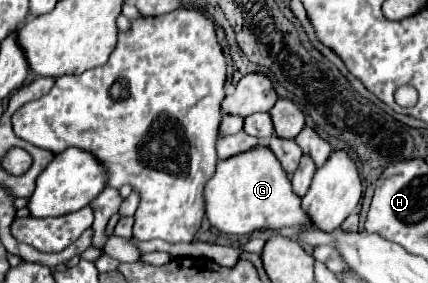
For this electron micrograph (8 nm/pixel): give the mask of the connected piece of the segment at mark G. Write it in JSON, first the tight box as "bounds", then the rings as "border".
{"bounds":[204,148,316,234],"border":[[[254,148],[246,152],[244,156],[232,156],[230,160],[222,160],[214,172],[214,176],[208,180],[204,188],[204,202],[206,202],[206,216],[212,228],[226,232],[226,234],[250,234],[260,228],[286,228],[286,226],[304,226],[306,230],[316,230],[310,220],[306,220],[306,214],[300,208],[300,198],[294,196],[288,176],[282,172],[282,166],[278,164],[276,156],[268,148]]]}

